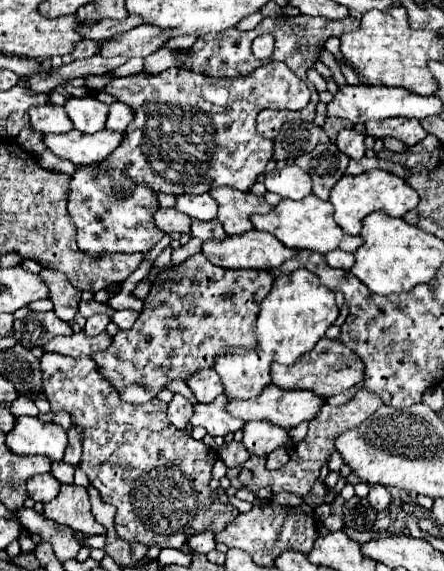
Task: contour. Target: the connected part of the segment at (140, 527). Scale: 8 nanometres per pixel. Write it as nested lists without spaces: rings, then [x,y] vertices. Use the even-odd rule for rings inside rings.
[[[43,355],[43,391],[51,403],[51,411],[67,411],[75,427],[83,431],[83,455],[79,467],[87,473],[91,485],[101,493],[103,501],[111,501],[117,507],[115,531],[127,543],[143,543],[147,547],[173,547],[181,549],[195,533],[211,531],[219,533],[239,511],[231,503],[221,503],[217,493],[209,489],[211,467],[217,461],[217,453],[205,447],[203,441],[195,441],[185,431],[179,431],[167,421],[167,403],[151,399],[143,405],[125,403],[111,381],[103,377],[91,357],[63,357]]]

